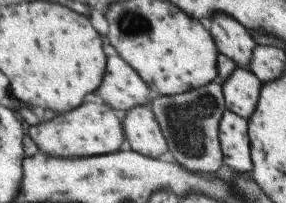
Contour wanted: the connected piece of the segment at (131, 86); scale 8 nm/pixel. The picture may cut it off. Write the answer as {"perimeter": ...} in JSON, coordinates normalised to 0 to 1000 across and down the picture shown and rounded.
{"perimeter":[[[374,281],[371,374],[346,419],[353,498],[416,537],[416,552],[441,552],[493,517],[521,522],[517,448],[510,409],[483,379],[479,350],[458,340],[423,281]]]}

